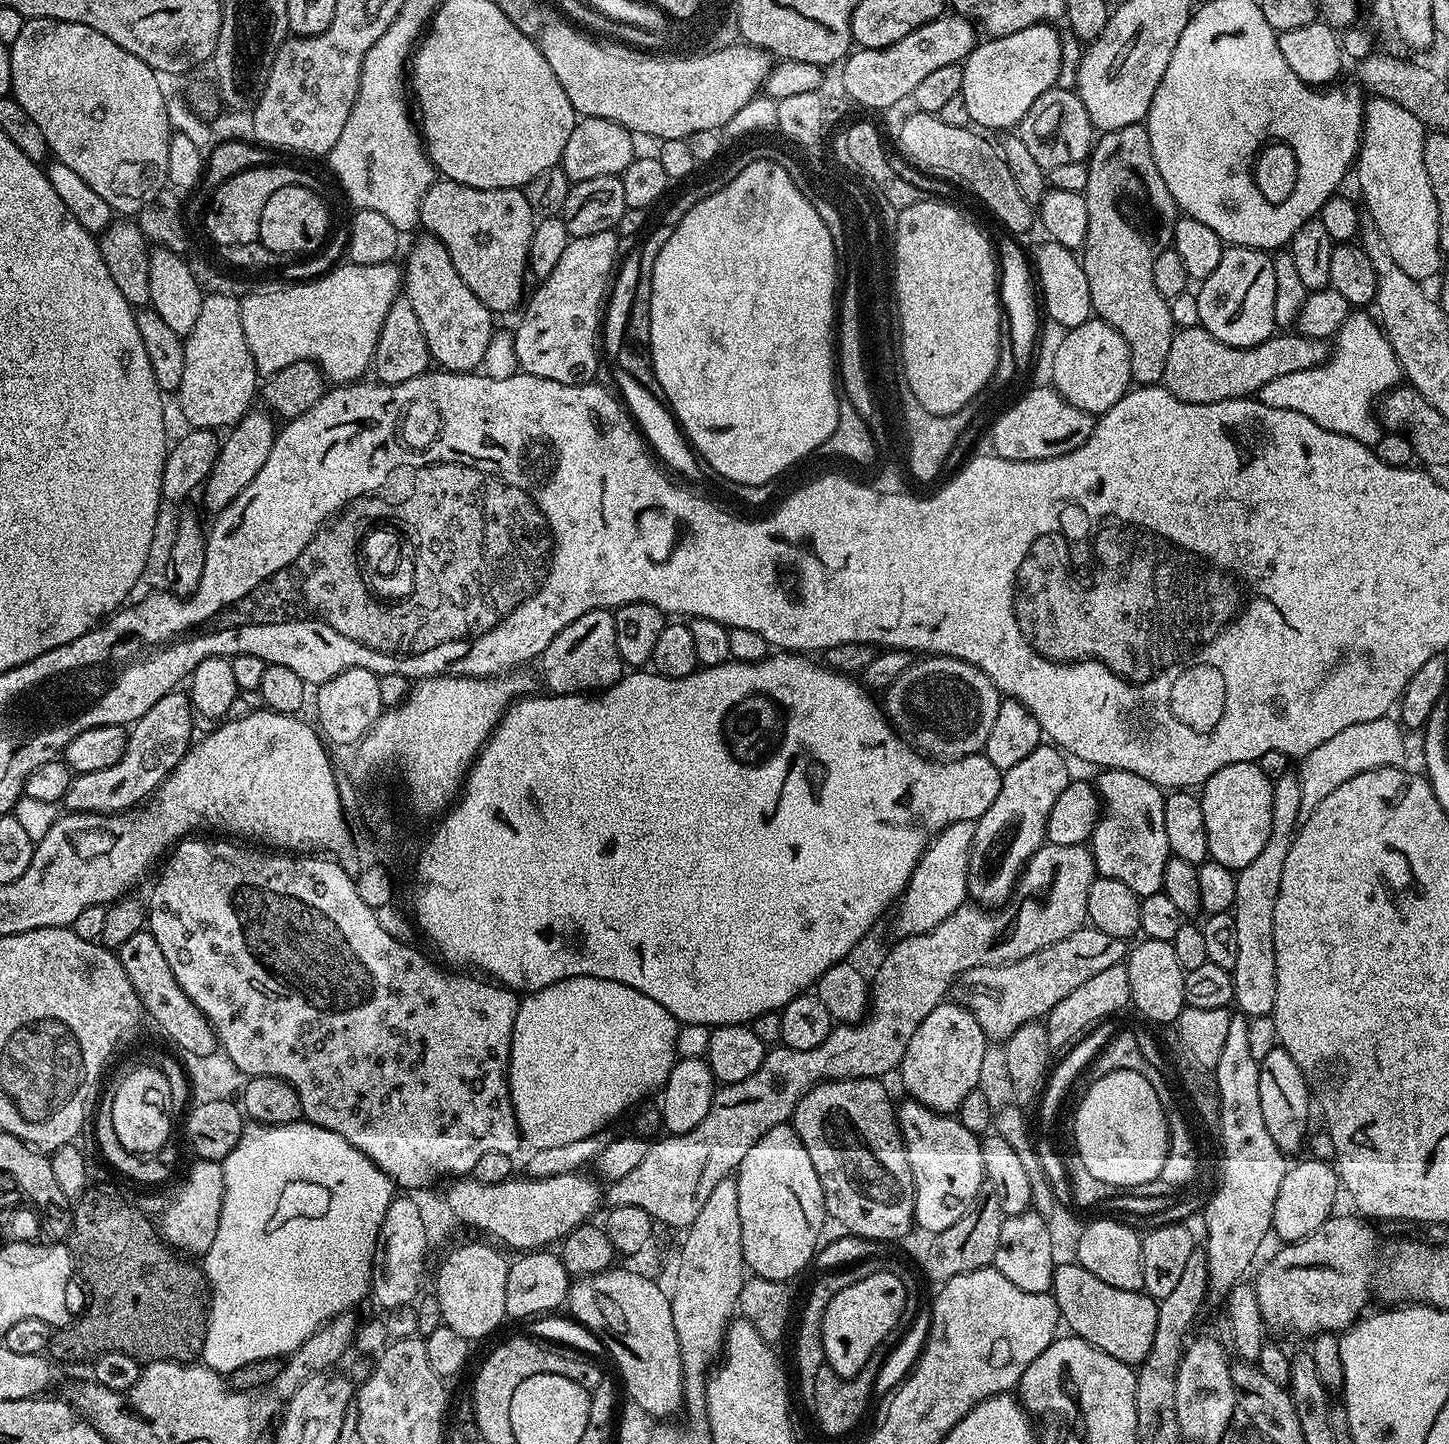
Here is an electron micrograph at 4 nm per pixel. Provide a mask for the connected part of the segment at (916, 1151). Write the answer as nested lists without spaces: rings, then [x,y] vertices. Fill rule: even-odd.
[[[904,1098],[901,1104],[899,1101],[896,1118],[900,1122],[900,1134],[904,1137],[904,1147],[908,1150],[908,1161],[916,1183],[915,1227],[925,1228],[928,1234],[946,1230],[954,1226],[954,1222],[958,1222],[958,1218],[962,1218],[962,1214],[966,1214],[968,1209],[976,1203],[977,1196],[986,1184],[982,1150],[977,1133],[966,1130],[966,1126],[962,1126],[960,1121],[951,1115],[935,1112],[934,1109],[919,1104],[911,1098]]]

